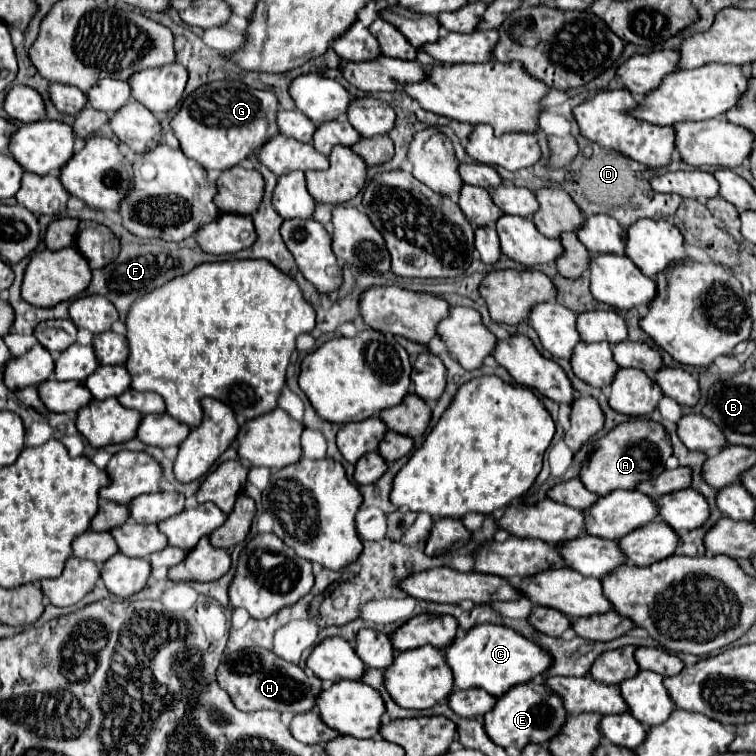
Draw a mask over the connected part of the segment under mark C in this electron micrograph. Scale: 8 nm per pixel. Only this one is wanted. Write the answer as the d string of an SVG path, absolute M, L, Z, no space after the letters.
M479 625L469 629L445 649L445 657L455 677L455 689L485 689L493 697L505 695L505 691L515 685L529 683L551 667L551 655L547 655L543 647L503 625Z

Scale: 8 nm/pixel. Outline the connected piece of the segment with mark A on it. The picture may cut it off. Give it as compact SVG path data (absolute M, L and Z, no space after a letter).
M631 419L615 427L603 439L595 443L595 451L581 469L583 485L597 493L609 495L615 489L637 489L639 483L657 479L665 471L665 461L673 455L673 447L667 443L665 429L649 419Z

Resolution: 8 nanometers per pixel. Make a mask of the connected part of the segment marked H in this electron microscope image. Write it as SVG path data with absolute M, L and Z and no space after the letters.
M251 647L225 657L217 669L217 681L231 695L235 707L241 711L273 709L281 713L305 713L315 707L315 699L319 697L319 691L323 691L323 681L315 677L313 671L293 665L277 657L273 651L261 647Z

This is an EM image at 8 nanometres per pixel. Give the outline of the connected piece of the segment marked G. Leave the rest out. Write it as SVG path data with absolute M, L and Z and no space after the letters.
M213 81L183 101L181 111L171 119L171 127L189 159L207 171L223 173L259 151L263 143L279 133L277 105L277 95L271 91L253 89L241 81Z

